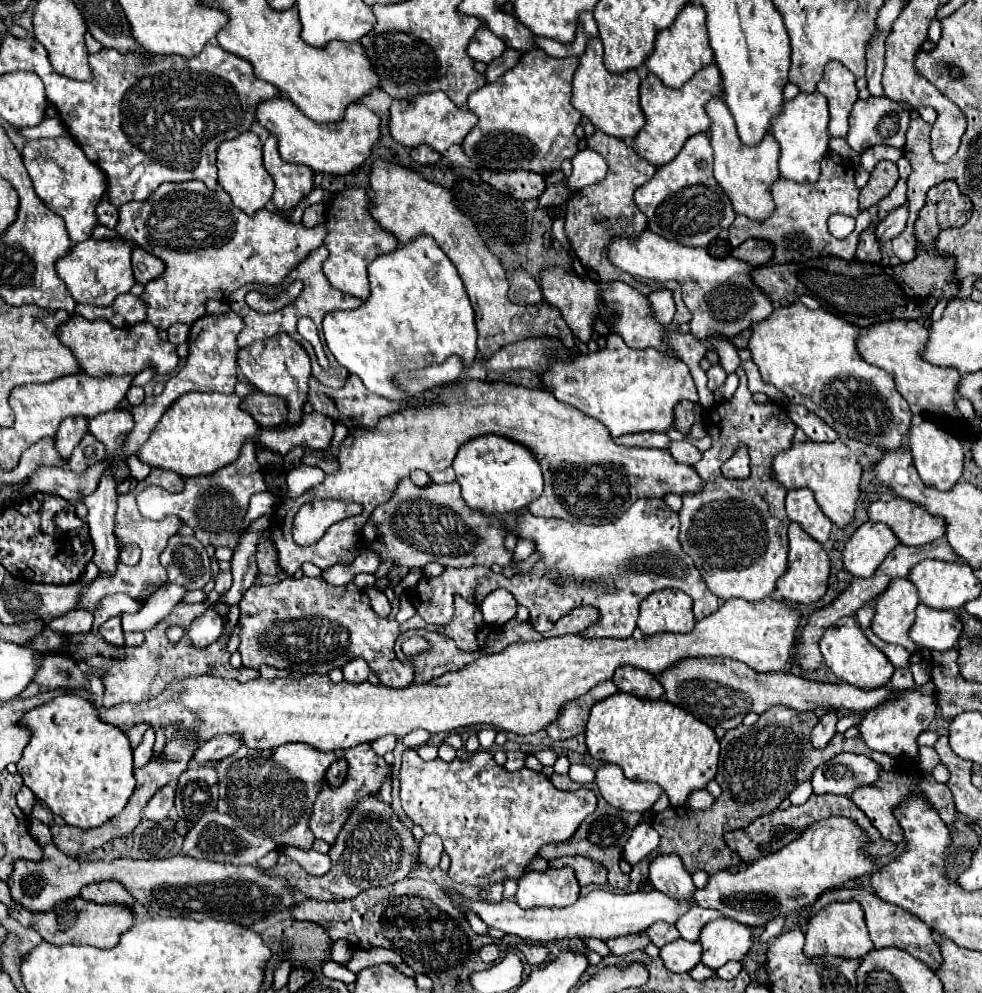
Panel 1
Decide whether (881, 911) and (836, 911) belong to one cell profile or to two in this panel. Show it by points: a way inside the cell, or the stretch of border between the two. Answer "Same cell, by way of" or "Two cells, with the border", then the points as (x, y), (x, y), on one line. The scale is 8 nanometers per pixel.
Two cells, with the border (810, 917), (815, 912), (821, 910), (821, 908), (827, 906), (828, 903), (834, 901), (857, 901), (863, 907), (871, 939)

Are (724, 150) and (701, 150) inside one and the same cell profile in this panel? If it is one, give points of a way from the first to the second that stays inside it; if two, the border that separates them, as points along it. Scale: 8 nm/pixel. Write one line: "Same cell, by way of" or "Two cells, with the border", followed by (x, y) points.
Two cells, with the border (708, 134), (714, 152), (715, 180), (723, 188), (729, 200), (731, 200), (733, 210), (738, 215)

